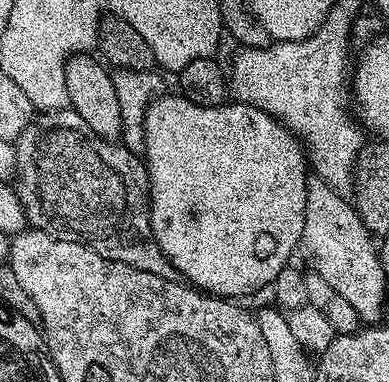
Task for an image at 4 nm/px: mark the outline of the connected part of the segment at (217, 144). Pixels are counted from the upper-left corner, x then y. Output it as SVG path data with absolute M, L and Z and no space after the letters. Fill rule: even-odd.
M181 93L174 94L160 94L152 99L147 104L147 116L145 117L145 141L147 142L145 162L151 197L151 228L155 234L155 243L161 249L163 256L175 266L176 272L190 286L208 295L235 301L238 300L238 295L251 295L254 291L261 290L262 287L263 290L270 288L277 273L281 273L281 269L292 262L291 254L293 256L296 254L301 241L301 229L305 225L305 201L307 200L307 180L309 178L308 152L295 132L289 127L284 127L264 108L238 101L228 101L221 104L220 107L206 107L189 101Z

